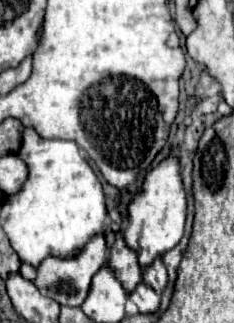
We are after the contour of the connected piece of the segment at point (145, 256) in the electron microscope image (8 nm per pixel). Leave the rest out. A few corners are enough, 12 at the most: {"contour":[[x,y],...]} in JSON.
{"contour":[[175,154],[129,204],[125,244],[141,270],[183,236],[185,190]]}

